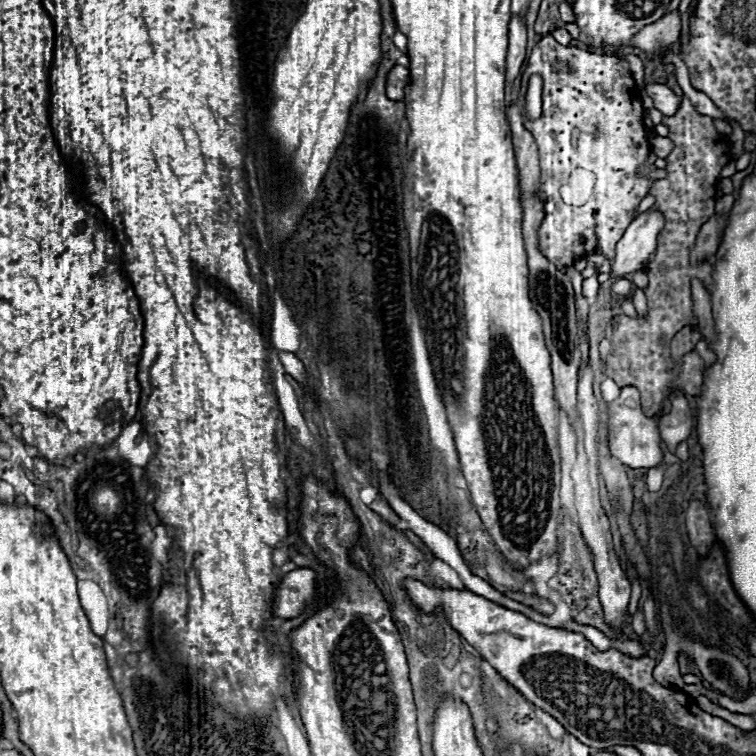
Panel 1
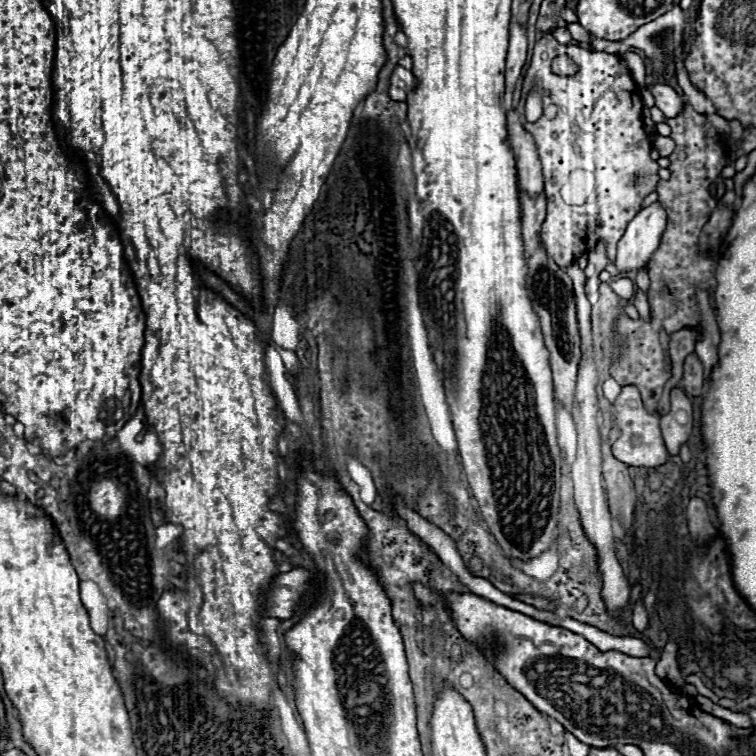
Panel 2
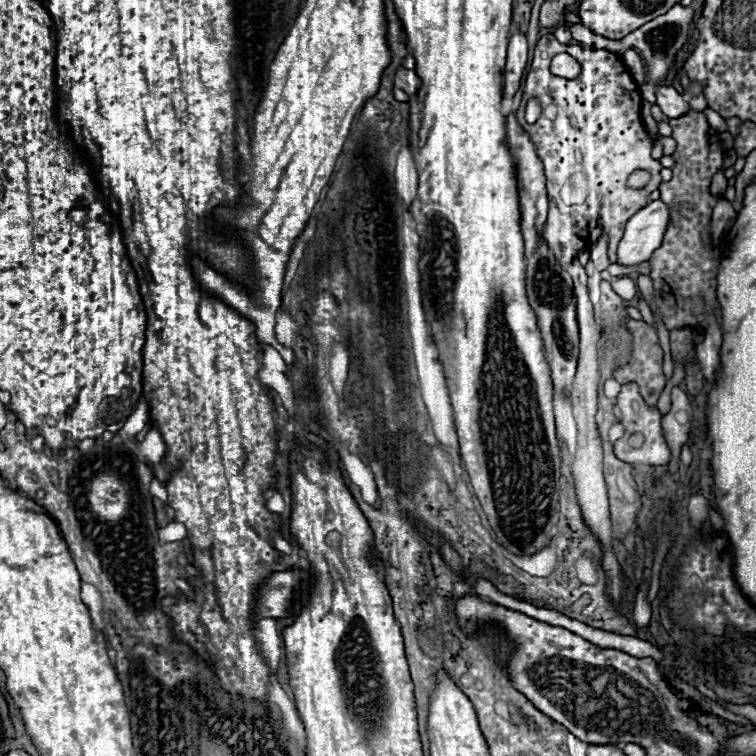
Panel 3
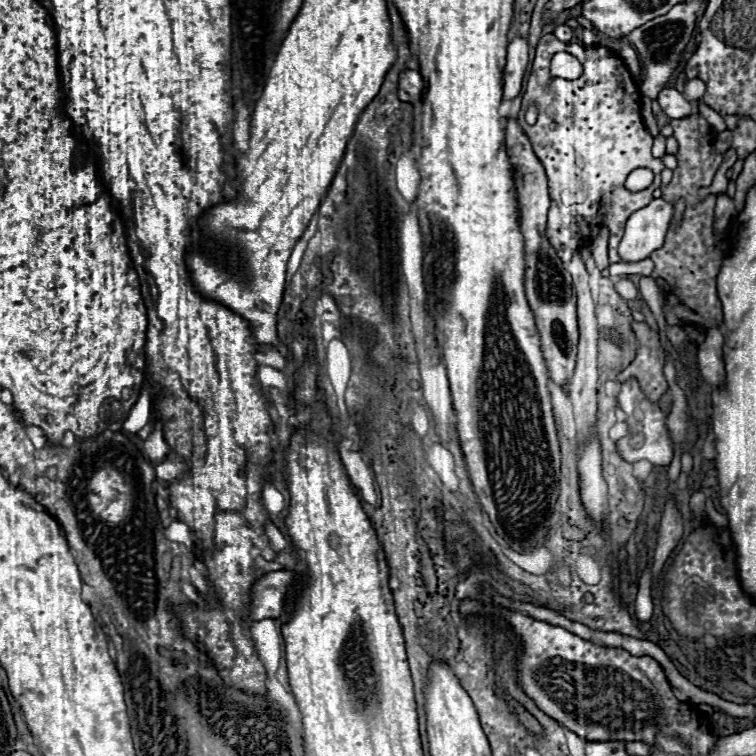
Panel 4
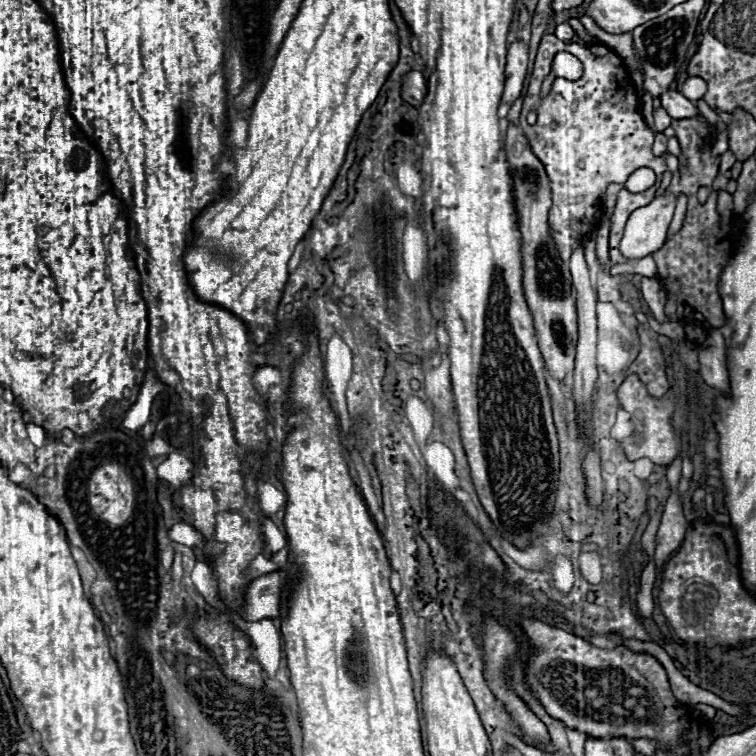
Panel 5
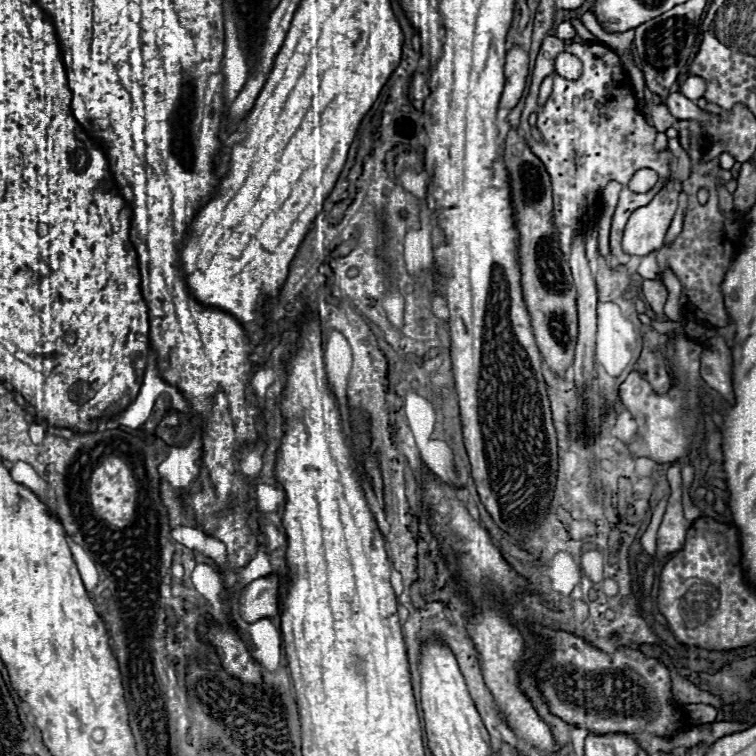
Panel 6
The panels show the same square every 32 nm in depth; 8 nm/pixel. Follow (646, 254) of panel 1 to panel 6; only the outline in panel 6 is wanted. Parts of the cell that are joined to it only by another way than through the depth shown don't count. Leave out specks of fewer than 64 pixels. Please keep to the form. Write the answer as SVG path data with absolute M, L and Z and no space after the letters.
M668 182L648 206L630 216L622 238L624 252L632 256L646 256L658 250L664 244L664 236L672 224L676 208L678 190L674 190L674 184Z

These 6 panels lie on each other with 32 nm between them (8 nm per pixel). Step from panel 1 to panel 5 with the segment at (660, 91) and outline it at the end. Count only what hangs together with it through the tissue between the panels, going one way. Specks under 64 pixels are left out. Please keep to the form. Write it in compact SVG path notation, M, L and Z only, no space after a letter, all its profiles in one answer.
M670 90L670 92L662 94L660 100L662 100L662 106L668 110L668 114L670 114L672 118L676 118L676 120L680 120L680 118L698 118L698 116L702 116L702 114L698 112L696 104L690 102L688 98L684 98L680 92Z

